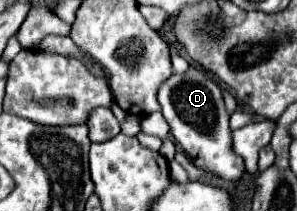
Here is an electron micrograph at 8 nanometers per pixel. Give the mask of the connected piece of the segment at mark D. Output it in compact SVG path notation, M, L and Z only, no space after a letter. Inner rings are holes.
M192 65L186 73L174 73L162 87L158 89L158 103L162 107L162 115L166 123L170 125L170 133L174 135L176 143L182 147L182 151L188 153L188 157L194 161L194 165L226 179L226 181L240 181L244 175L244 159L232 151L232 139L228 129L228 115L224 109L224 99L220 87L212 81L212 77L204 71L200 71L196 65Z

